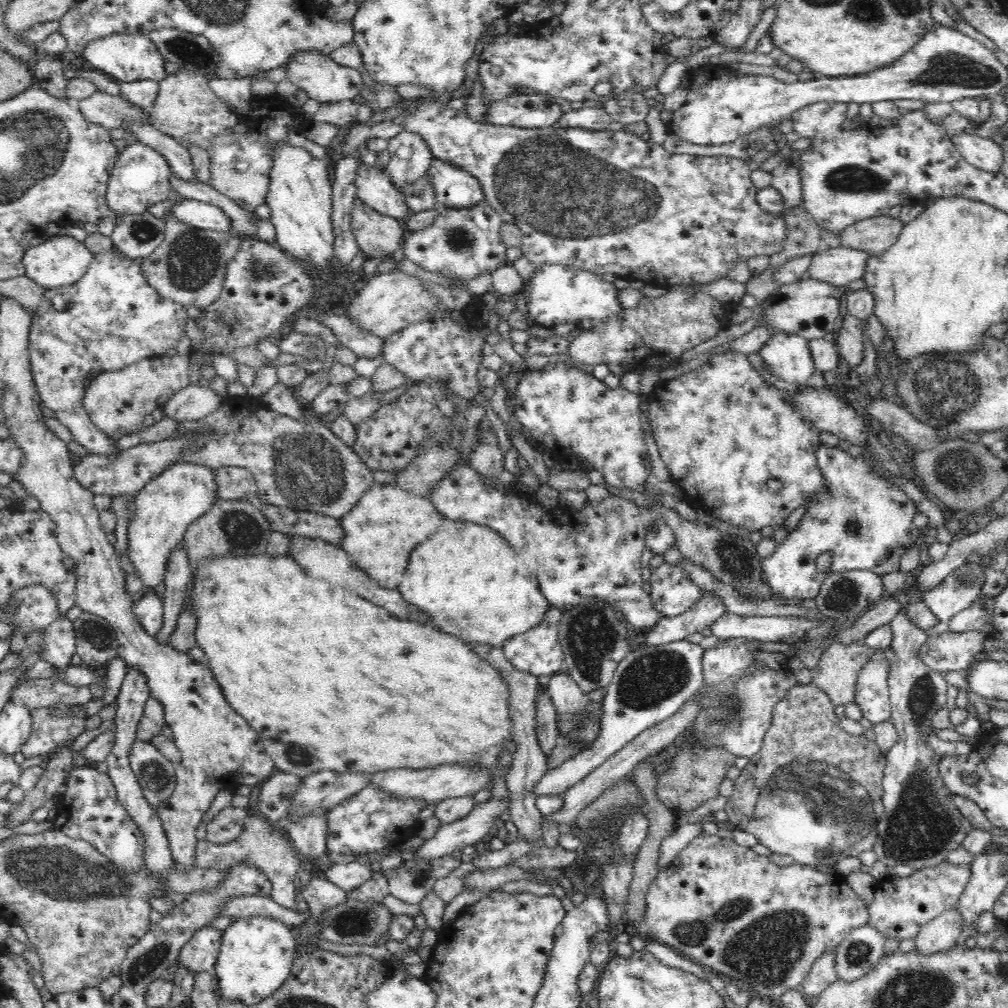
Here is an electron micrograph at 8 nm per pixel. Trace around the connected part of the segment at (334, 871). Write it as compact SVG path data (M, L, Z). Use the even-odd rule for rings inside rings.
M356 861L334 863L323 868L321 872L321 875L328 879L328 882L346 893L356 890L358 886L370 878L371 874L370 865Z

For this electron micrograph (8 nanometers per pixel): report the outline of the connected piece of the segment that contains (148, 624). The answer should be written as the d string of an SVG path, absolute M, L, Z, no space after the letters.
M145 592L141 600L134 602L132 614L144 632L155 638L164 626L163 600L160 592Z

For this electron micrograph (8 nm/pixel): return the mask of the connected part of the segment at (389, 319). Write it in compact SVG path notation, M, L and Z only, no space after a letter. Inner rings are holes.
M395 270L367 278L364 287L358 290L343 316L362 331L383 339L409 324L422 320L435 308L436 300L438 297L424 290L420 280Z

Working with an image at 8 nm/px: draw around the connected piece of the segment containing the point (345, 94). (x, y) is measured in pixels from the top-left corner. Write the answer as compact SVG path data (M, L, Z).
M298 50L284 62L283 71L285 79L296 88L308 95L308 98L320 103L354 99L363 83L357 69L346 68L336 64L330 56L320 53L318 50Z

